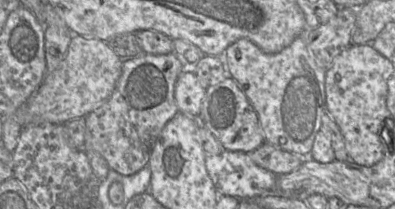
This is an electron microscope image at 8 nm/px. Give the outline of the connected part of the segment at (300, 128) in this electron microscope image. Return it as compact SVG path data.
M305 32L278 53L265 53L249 39L241 38L226 48L225 55L228 76L243 90L257 113L265 142L300 157L310 157L326 110L326 69L309 52Z

